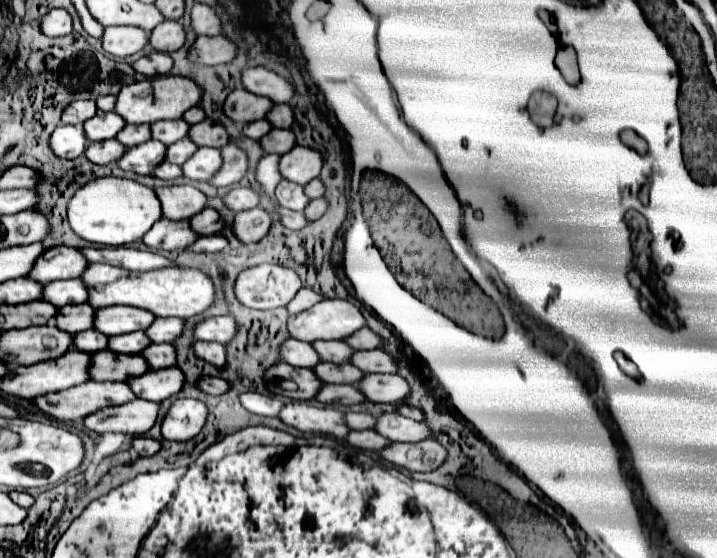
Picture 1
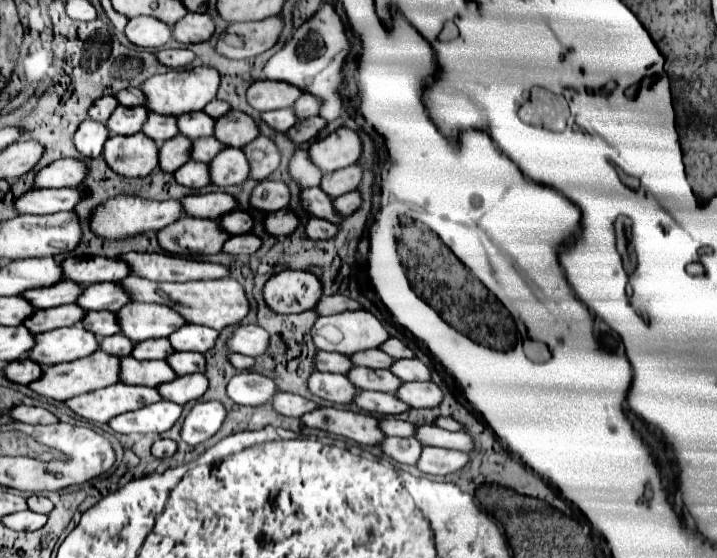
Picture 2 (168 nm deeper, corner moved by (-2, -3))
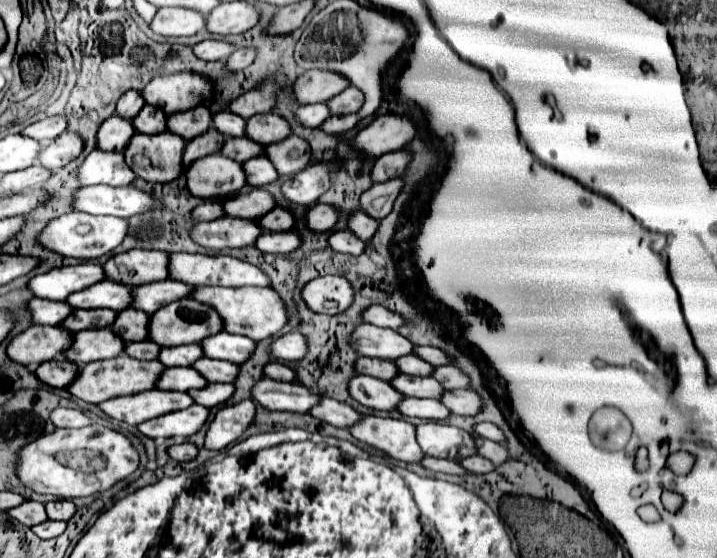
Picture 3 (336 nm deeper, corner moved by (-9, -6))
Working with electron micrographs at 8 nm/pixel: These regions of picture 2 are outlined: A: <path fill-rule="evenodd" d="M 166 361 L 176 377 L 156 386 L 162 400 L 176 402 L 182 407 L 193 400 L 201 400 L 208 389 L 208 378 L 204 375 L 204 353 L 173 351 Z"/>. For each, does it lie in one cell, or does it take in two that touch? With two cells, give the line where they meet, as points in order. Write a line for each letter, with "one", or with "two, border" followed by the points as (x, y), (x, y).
A: two, border (203, 373), (191, 372), (176, 376)

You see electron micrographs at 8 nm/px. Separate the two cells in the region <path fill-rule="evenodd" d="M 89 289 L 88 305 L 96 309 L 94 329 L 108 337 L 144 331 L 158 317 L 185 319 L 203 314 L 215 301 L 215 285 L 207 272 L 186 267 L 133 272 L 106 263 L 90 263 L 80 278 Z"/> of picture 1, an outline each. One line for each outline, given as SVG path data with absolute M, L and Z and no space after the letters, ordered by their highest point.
M90 263L80 278L89 289L88 305L94 309L113 305L129 305L145 309L158 317L185 319L203 314L215 301L215 285L207 272L186 267L133 272L106 263Z
M113 305L96 310L94 329L108 337L144 331L151 327L156 316L153 313L129 305Z

